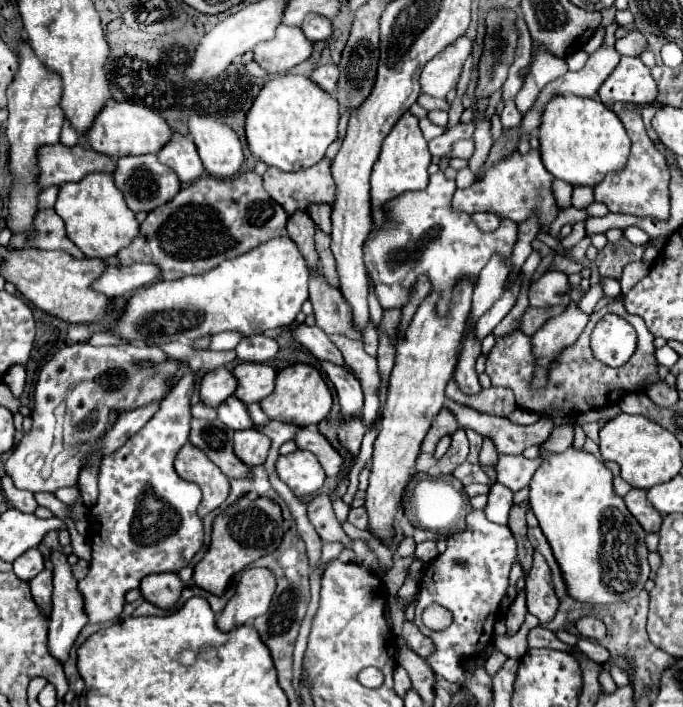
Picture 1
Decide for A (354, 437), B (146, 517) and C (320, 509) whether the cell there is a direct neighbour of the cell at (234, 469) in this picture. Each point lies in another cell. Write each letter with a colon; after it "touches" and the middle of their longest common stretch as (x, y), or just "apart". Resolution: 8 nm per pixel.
A: apart
B: touches (190, 429)
C: apart

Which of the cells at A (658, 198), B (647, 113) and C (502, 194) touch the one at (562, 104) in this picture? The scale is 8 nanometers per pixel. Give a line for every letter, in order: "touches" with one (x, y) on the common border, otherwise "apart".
A: touches (629, 147)
B: apart
C: touches (545, 166)

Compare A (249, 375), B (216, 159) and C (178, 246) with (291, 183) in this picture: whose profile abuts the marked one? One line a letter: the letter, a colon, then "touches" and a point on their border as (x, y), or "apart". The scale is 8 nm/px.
A: apart
B: apart
C: touches (271, 197)

